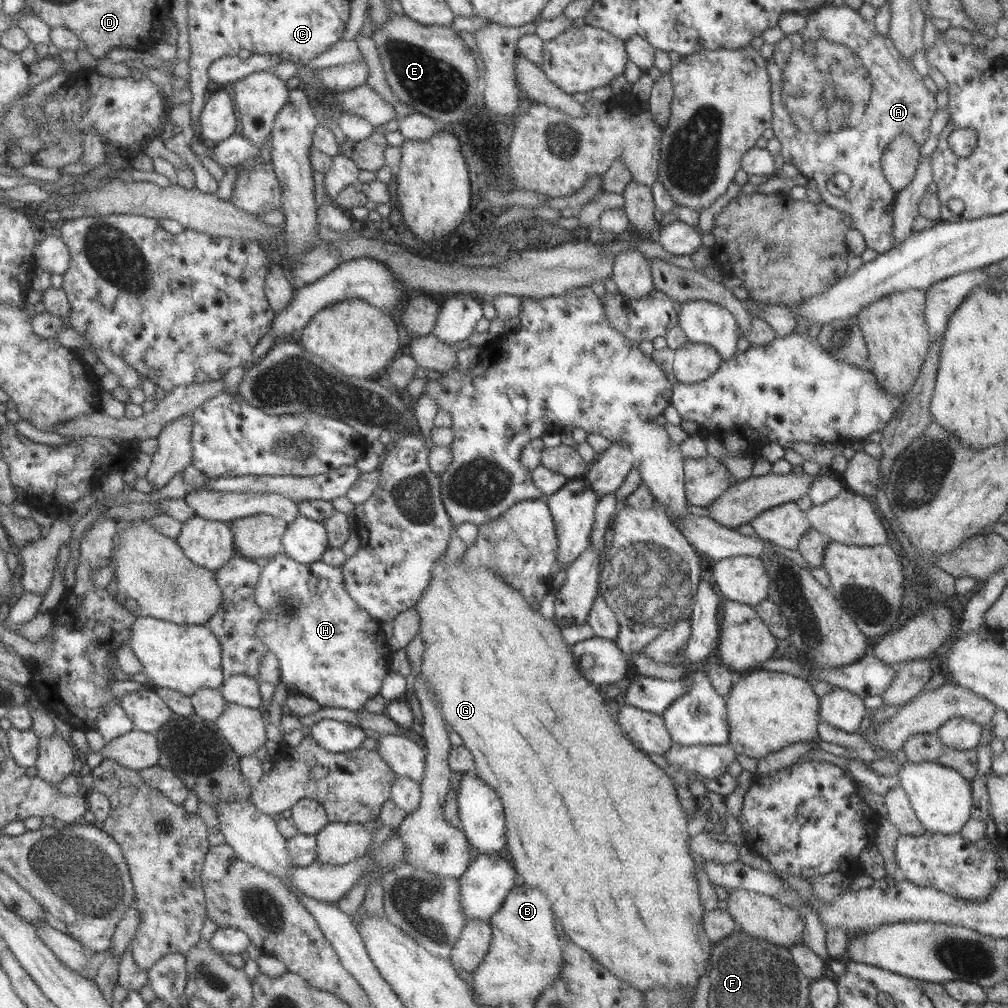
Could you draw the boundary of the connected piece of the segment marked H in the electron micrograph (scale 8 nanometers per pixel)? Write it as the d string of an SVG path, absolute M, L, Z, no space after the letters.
M284 553L269 558L254 588L254 601L261 612L255 636L277 657L280 682L287 690L312 698L322 707L359 711L367 700L379 694L384 676L391 670L391 648L382 624L359 608L347 594L342 575L340 567L329 566L323 561L299 564Z

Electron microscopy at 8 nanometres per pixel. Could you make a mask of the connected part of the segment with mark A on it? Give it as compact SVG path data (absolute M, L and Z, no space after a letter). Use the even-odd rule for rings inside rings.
M828 2L825 5L815 7L805 12L807 17L807 24L803 30L796 33L787 33L783 39L773 46L773 53L770 59L766 60L766 69L770 78L771 85L771 104L772 104L772 123L770 128L773 130L773 136L779 141L779 154L783 162L791 163L796 166L798 172L807 179L813 178L816 182L816 189L820 195L821 200L831 208L838 210L850 218L850 228L858 230L865 242L865 247L875 251L877 254L885 253L893 247L893 205L896 193L890 187L890 184L885 180L881 172L881 155L885 147L900 134L906 134L911 137L911 140L917 145L921 146L929 132L929 120L933 116L935 110L938 108L935 103L934 96L927 90L923 84L922 78L911 63L904 59L900 52L897 51L891 40L888 37L882 36L875 30L874 24L865 21L856 10L845 6L844 4L835 7ZM843 173L847 174L850 180L849 189L840 196L834 196L825 189L825 182L831 174Z

